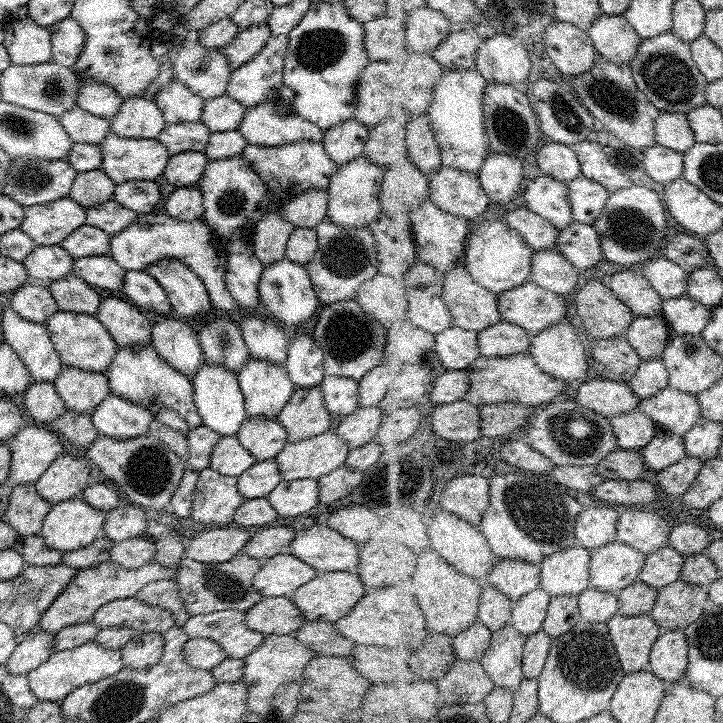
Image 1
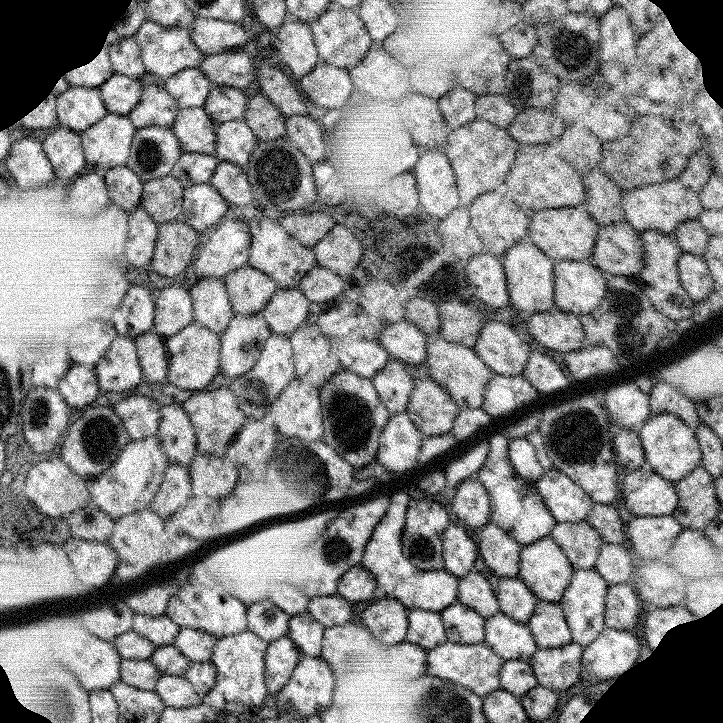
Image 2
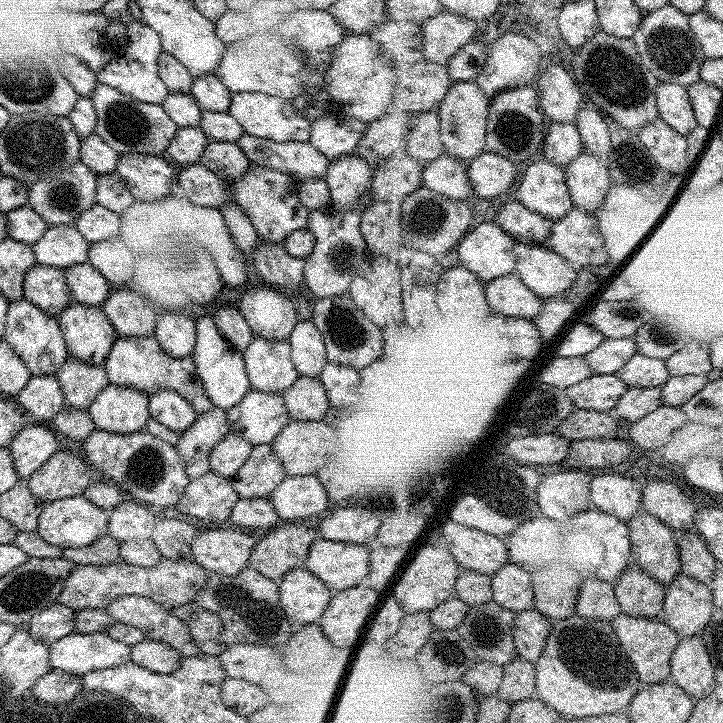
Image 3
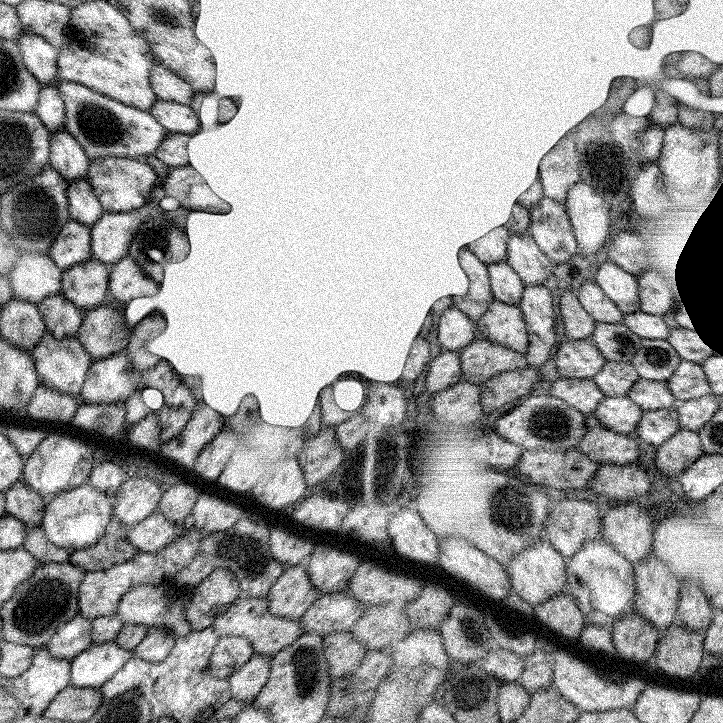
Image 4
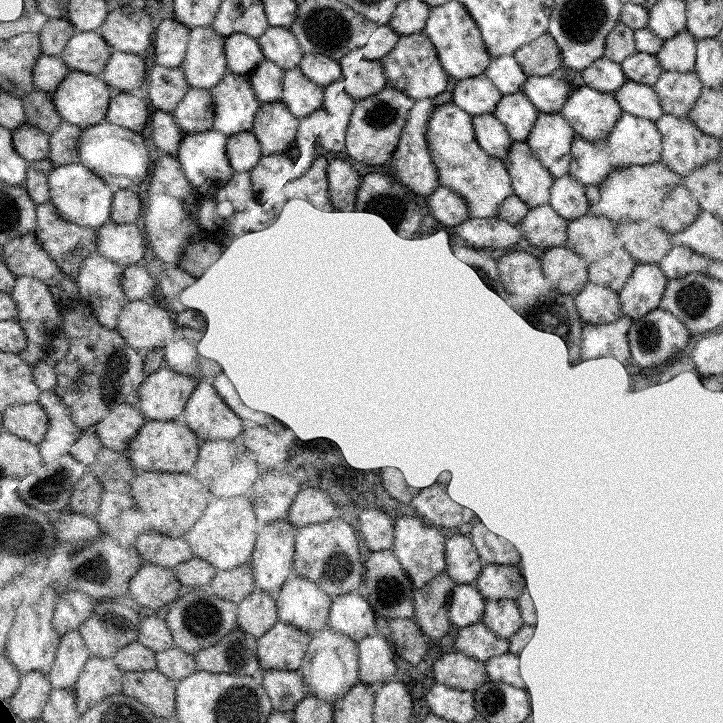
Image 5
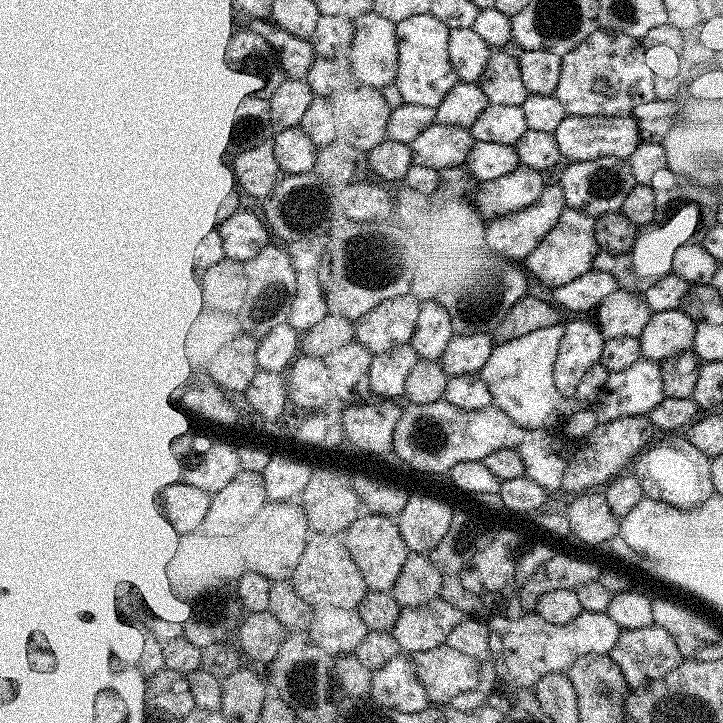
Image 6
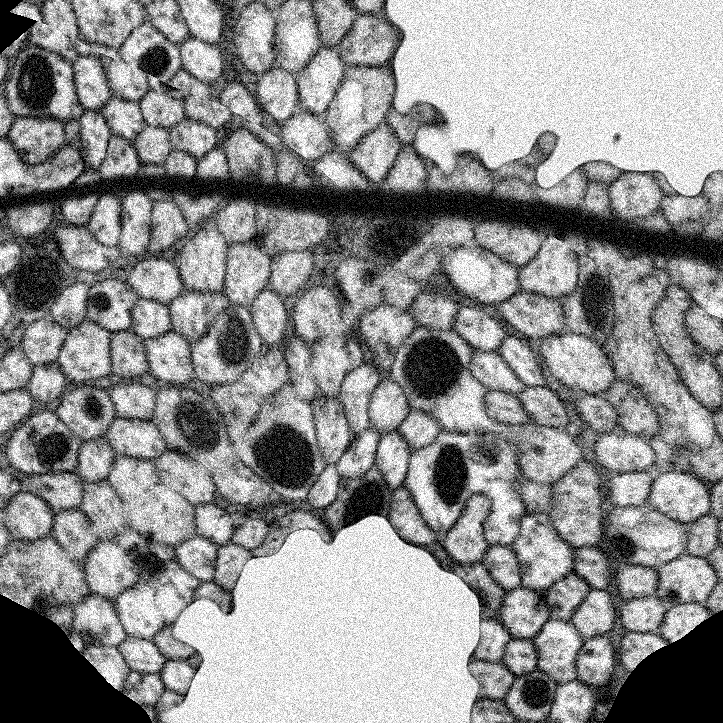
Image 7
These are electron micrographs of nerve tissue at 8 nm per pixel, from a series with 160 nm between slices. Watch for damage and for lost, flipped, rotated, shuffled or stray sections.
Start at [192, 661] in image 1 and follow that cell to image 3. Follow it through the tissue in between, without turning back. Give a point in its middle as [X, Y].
[243, 698]

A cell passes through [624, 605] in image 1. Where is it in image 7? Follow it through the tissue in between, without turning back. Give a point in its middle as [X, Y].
[333, 14]

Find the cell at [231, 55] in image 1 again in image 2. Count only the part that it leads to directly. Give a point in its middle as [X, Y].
[196, 646]

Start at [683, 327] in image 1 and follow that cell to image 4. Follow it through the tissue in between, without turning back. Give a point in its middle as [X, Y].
[648, 326]

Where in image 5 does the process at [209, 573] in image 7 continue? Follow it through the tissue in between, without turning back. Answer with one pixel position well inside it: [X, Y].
[567, 198]

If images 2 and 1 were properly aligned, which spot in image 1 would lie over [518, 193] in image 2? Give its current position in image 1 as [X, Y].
[395, 591]

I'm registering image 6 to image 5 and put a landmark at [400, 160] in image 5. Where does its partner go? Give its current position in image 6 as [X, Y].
[520, 258]

